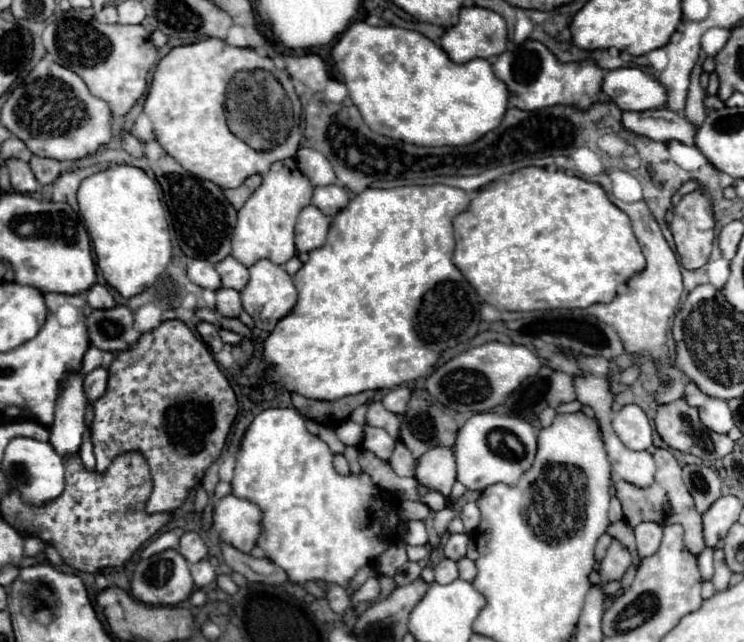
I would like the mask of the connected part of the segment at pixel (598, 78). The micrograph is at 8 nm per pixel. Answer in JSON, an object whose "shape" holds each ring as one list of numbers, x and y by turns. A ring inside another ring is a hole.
{"shape":[[536,40,510,44,508,50,494,60,494,70,510,90,510,106,520,110,540,110,556,104,588,110,596,102,610,102,602,90,604,68,600,68,594,60,560,62,542,42]]}

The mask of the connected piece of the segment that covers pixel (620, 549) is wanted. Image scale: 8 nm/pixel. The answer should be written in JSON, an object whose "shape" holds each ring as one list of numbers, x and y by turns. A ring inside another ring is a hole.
{"shape":[[612,540,604,560,600,562,600,576,602,582,612,582,612,580,622,580,624,572,630,568,630,564,634,562,632,554,628,552,626,546,622,546,618,540]]}

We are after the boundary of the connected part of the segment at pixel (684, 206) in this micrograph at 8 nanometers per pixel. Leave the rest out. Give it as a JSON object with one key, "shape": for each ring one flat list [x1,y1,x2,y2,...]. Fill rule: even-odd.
{"shape":[[698,188,678,202,674,208,674,220,670,224,674,242,676,242,676,252,680,256,680,262,688,270,702,268,708,262,708,256,712,252,714,244,714,212,712,212,712,200,704,188]]}

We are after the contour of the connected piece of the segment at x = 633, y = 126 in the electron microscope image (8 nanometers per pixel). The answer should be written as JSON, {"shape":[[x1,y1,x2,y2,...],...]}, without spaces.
{"shape":[[660,108,660,110,646,110,646,112,624,112,622,114,624,128,632,130,634,134,646,136,656,142,670,142,678,140,682,144,694,146,696,126,686,120,684,116]]}

